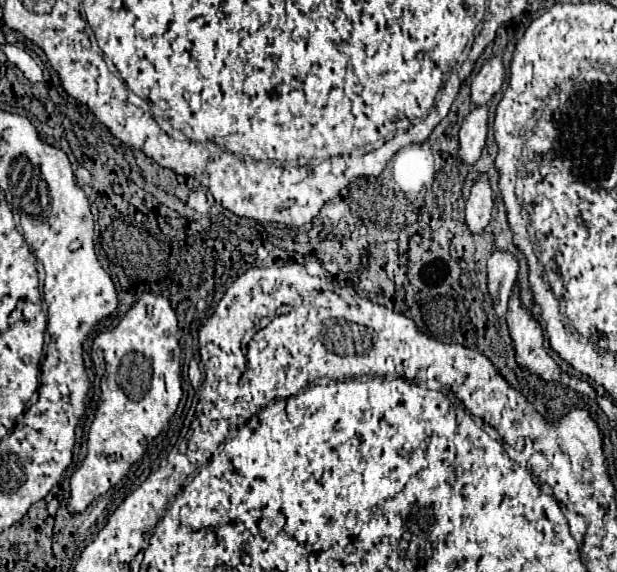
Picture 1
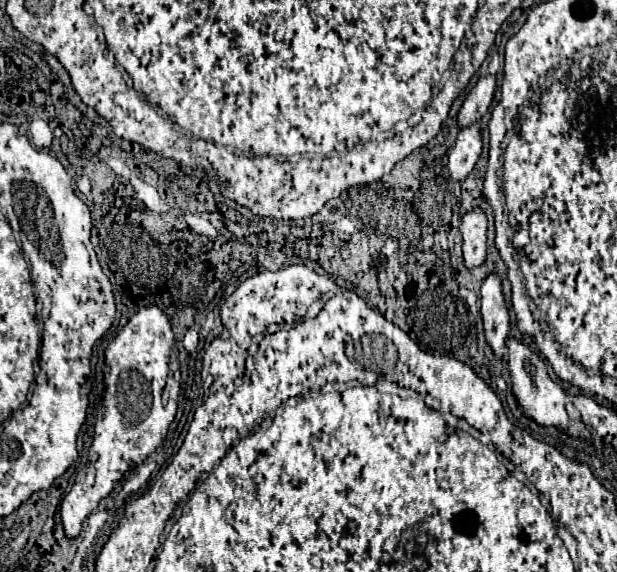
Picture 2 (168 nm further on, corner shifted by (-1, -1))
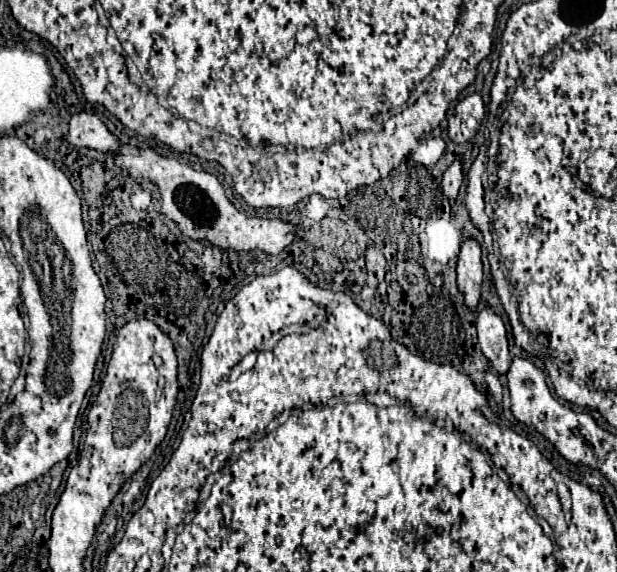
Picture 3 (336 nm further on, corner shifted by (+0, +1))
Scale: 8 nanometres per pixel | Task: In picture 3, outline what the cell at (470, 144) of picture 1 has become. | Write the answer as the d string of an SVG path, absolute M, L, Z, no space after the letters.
M456 160L442 176L442 194L450 202L454 202L456 196L458 196L460 184L462 184L462 164L460 164L460 160Z

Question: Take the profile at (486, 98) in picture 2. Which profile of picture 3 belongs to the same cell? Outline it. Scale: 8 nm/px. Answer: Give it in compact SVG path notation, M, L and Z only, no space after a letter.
M470 94L456 104L454 114L448 118L448 136L454 144L468 142L480 128L484 118L484 102L480 94Z

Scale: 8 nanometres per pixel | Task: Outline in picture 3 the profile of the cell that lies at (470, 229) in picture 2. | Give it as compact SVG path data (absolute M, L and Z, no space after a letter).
M466 240L460 248L458 256L458 290L464 294L464 304L470 310L476 310L480 302L480 286L482 286L482 262L480 262L480 246L474 240Z

